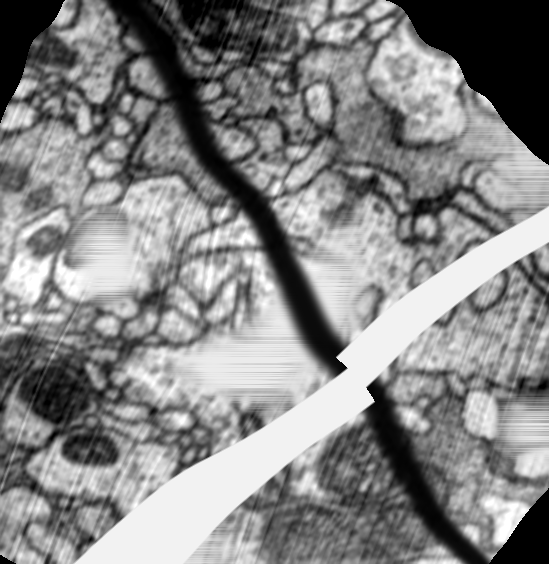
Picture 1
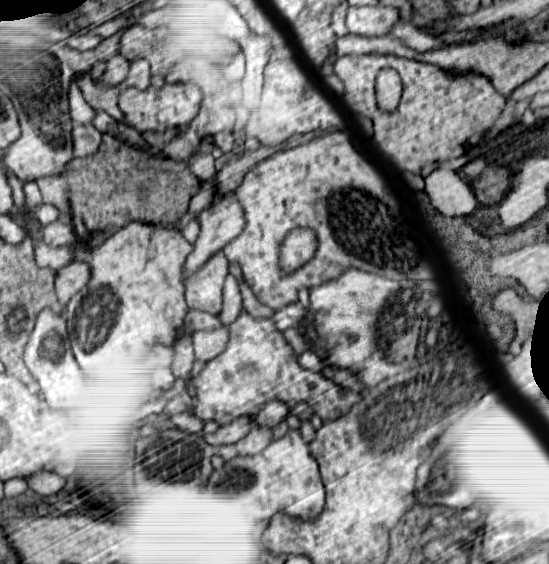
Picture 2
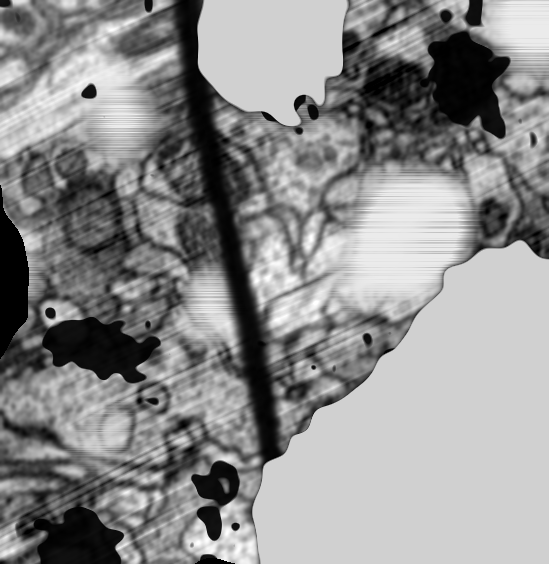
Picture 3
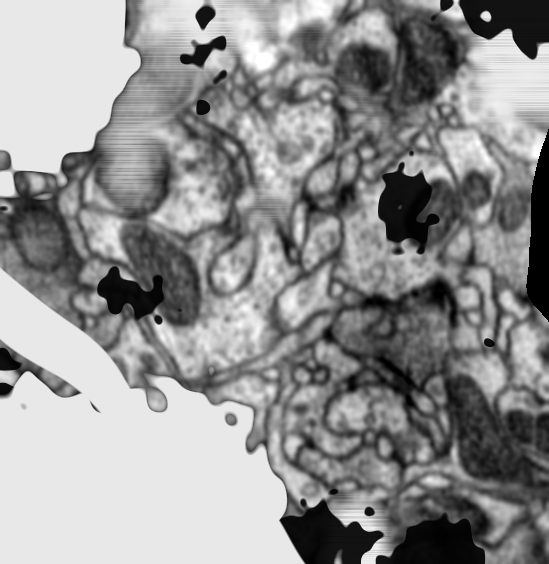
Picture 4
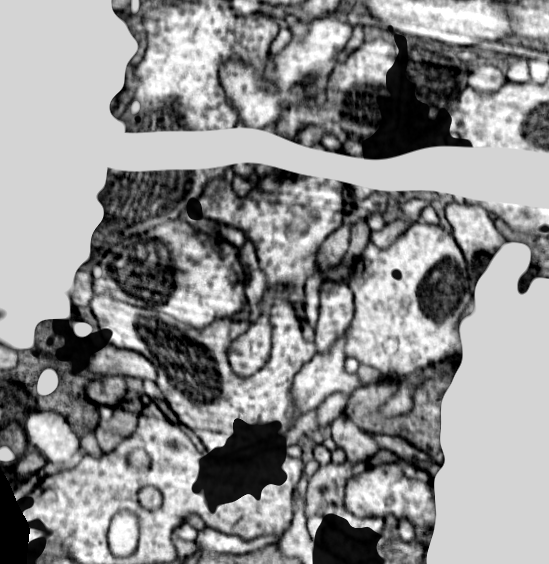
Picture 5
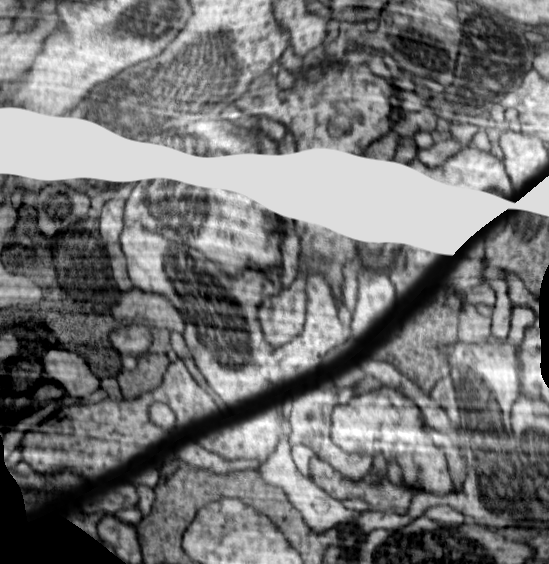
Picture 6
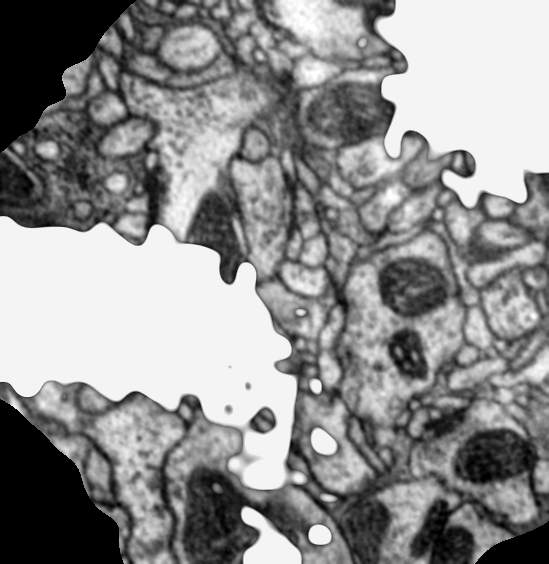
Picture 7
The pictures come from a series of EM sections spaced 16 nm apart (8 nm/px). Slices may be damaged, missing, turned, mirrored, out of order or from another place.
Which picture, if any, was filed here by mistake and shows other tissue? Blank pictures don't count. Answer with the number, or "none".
7

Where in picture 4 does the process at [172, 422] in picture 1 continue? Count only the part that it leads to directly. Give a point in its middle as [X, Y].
[268, 101]

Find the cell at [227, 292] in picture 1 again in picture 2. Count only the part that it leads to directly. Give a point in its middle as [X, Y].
[232, 307]

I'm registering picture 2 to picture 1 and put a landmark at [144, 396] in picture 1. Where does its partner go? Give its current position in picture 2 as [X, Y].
[233, 411]

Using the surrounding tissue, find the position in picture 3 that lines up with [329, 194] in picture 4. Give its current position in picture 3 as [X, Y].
[349, 206]

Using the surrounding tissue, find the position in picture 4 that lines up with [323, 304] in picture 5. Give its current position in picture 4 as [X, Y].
[310, 230]

